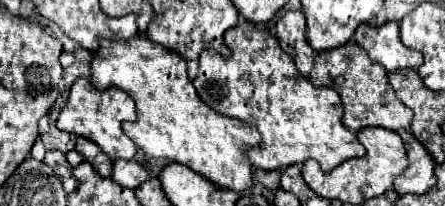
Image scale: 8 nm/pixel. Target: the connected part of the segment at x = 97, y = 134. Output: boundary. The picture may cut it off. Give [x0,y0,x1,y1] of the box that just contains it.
[56,79,136,161]

